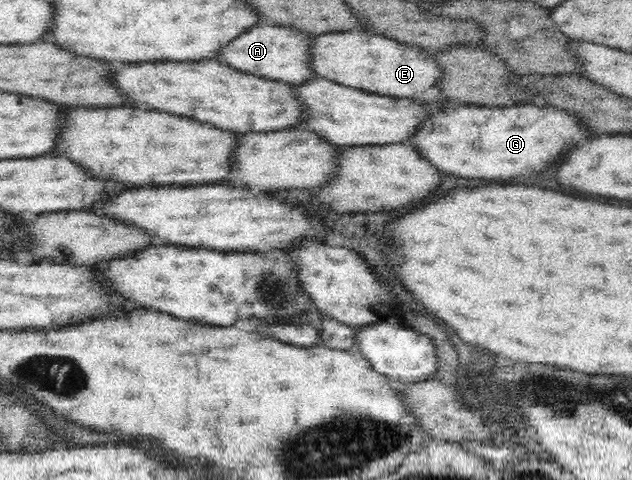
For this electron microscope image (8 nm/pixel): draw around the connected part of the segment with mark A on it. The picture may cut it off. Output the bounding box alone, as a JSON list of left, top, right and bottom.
[216,23,320,85]

